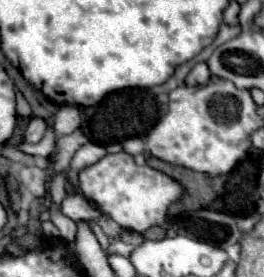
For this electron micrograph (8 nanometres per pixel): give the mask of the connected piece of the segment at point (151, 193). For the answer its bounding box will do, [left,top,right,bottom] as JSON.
[78,150,184,234]

